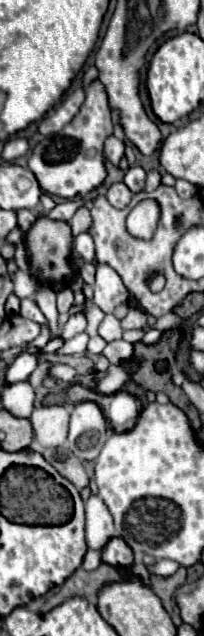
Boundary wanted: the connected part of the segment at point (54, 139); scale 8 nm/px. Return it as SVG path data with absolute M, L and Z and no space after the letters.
M94 80L86 90L86 100L80 106L80 112L74 116L74 120L60 132L50 134L36 144L32 156L28 158L28 168L34 172L46 194L60 198L74 198L78 194L84 196L98 188L106 178L102 146L104 140L112 134L112 130L114 126L110 120L110 108L104 86L98 80Z

